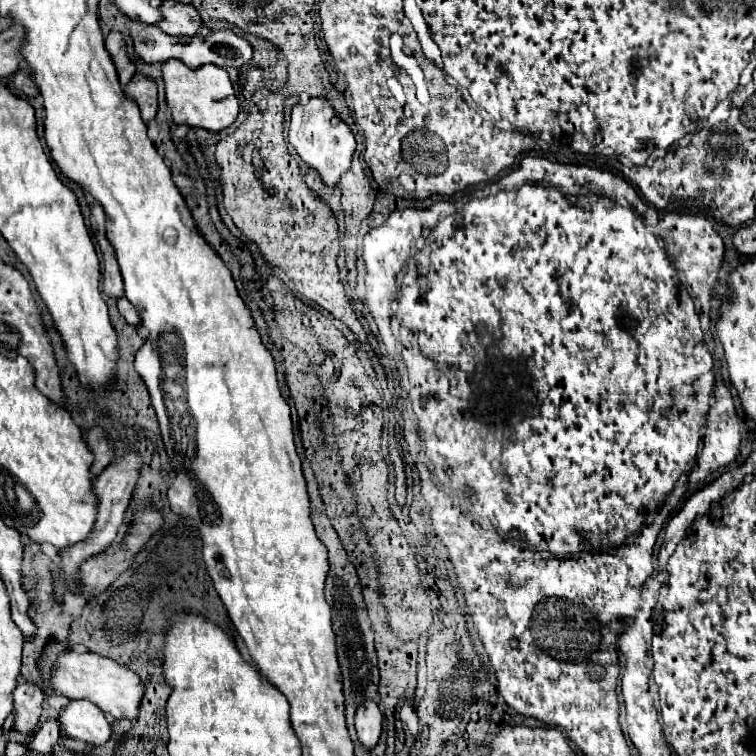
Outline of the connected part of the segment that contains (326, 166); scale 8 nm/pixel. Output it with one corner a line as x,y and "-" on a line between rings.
309,99
305,105
297,103
291,111
291,125
289,125
289,143
295,147
299,157
317,169
321,179
327,185
337,185
341,175
351,165
351,155
355,153
355,137
347,123
337,119
335,109
327,99

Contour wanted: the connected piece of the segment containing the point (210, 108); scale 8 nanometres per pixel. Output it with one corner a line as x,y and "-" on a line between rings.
171,59
163,63
163,81
165,81
165,97
169,101
169,111
175,125
185,123
189,127
221,131
235,121
239,103
237,103
231,79
223,67
203,65
199,69
189,69
181,61

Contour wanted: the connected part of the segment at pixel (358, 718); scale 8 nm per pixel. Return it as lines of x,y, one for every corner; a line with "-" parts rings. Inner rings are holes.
365,699
359,705
359,709
355,713
355,729
357,729
357,737
359,737
363,747
371,749
379,741
381,719
383,719
383,715
381,715
379,705
375,701

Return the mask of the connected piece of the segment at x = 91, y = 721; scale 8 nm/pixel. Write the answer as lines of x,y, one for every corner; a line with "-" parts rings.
87,699
71,701
63,709
59,723
67,737
85,741
89,745
103,745
111,739
111,733
113,733
103,711

